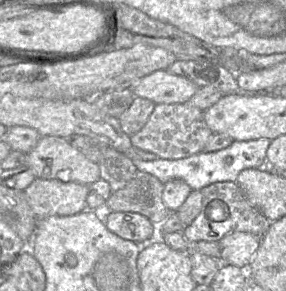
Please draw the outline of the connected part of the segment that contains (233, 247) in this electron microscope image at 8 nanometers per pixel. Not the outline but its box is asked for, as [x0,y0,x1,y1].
[219,232,263,270]

